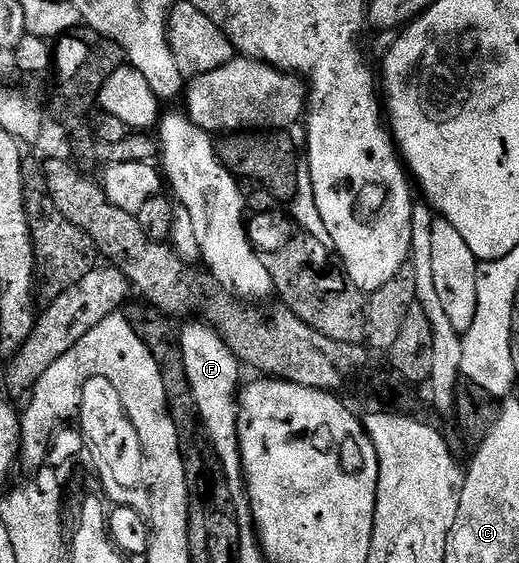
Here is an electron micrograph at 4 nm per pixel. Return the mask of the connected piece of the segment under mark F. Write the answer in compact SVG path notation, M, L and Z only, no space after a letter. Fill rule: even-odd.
M210 322L191 323L182 328L183 360L189 385L193 389L195 408L199 411L202 430L211 438L211 447L223 466L222 474L233 485L233 493L242 496L245 491L243 457L240 451L239 436L239 358L231 352L222 335Z

